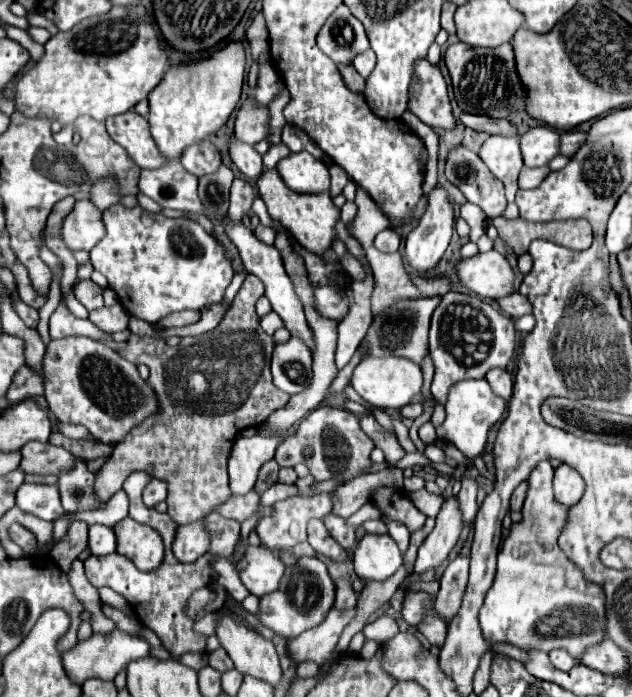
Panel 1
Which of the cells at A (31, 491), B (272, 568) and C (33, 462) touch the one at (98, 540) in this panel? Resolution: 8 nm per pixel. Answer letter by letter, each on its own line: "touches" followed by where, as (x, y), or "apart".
A: apart
B: apart
C: apart

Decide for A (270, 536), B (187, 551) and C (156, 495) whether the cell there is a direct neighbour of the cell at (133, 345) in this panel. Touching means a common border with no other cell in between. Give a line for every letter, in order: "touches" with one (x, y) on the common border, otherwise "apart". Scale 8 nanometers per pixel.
A: apart
B: touches (191, 522)
C: touches (166, 484)

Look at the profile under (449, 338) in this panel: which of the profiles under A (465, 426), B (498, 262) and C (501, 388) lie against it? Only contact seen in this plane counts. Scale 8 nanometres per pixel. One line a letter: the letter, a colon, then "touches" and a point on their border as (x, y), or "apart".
A: touches (459, 381)
B: touches (477, 295)
C: touches (496, 367)

